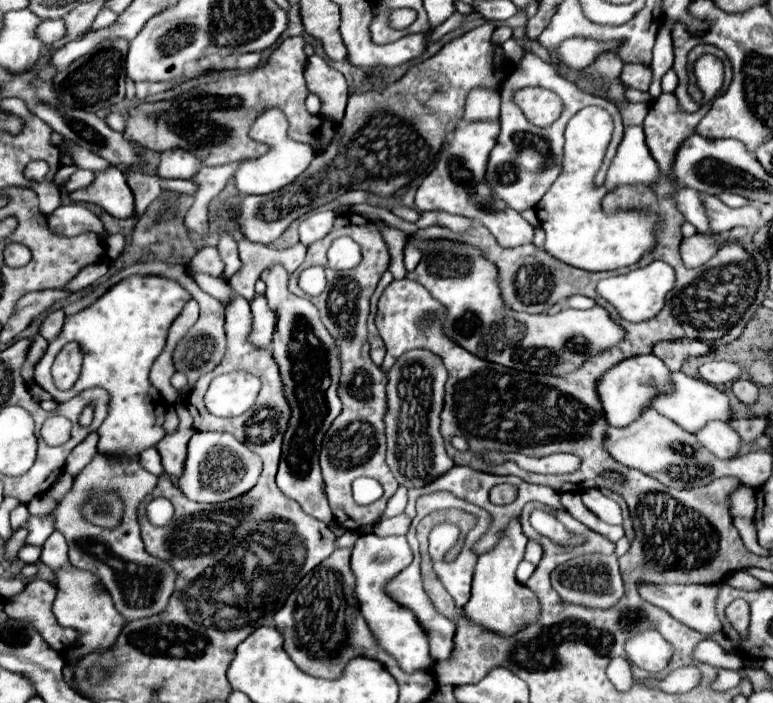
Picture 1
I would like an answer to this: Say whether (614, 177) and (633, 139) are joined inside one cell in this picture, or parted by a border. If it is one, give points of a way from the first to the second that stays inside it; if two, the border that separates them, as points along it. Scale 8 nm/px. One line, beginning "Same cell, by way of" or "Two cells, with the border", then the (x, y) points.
Same cell, by way of (628, 161)

